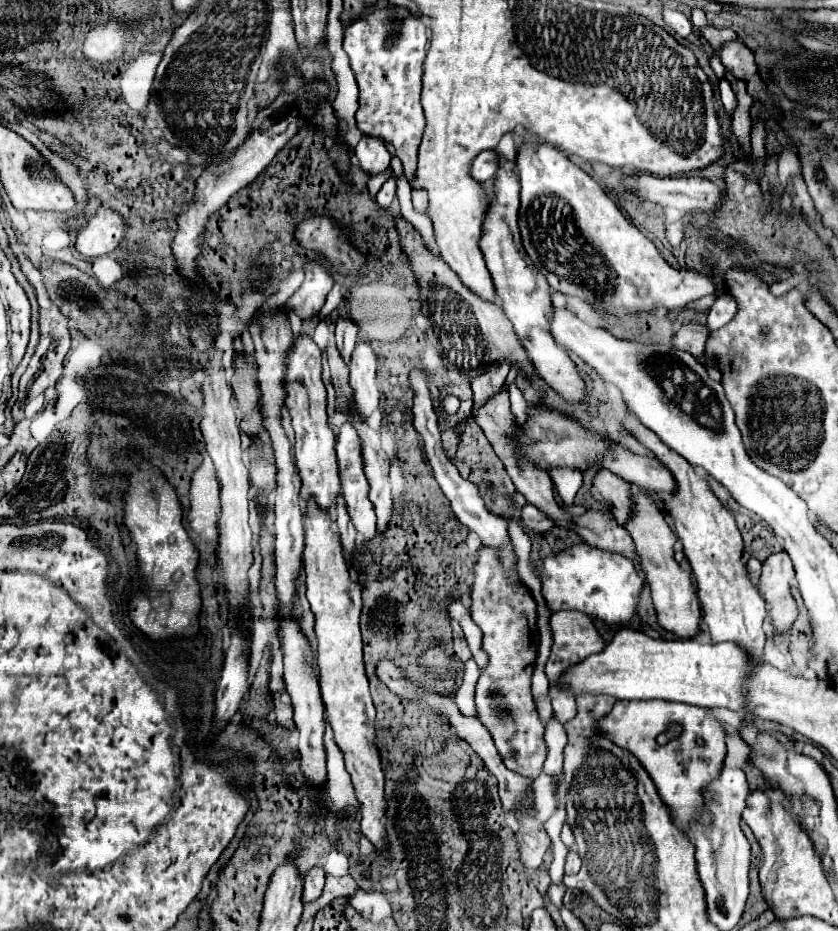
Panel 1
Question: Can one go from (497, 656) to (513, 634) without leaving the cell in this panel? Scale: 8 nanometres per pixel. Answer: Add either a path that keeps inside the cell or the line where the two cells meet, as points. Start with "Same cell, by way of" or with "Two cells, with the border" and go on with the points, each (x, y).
Same cell, by way of (500, 645)

